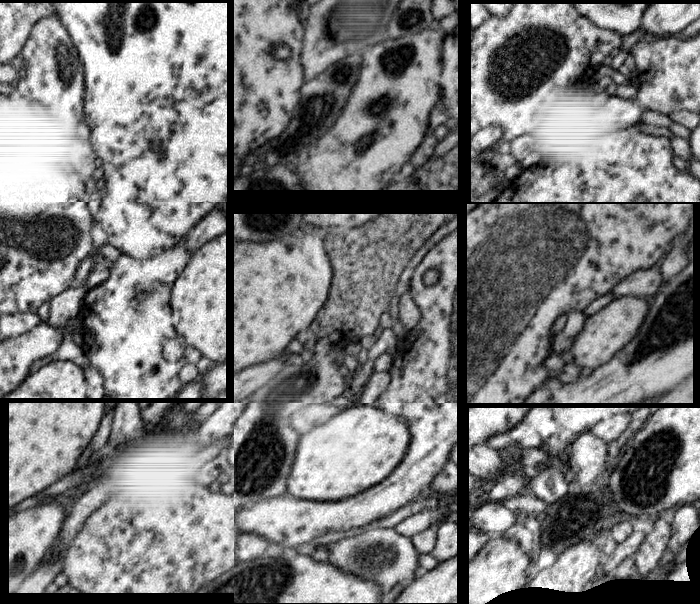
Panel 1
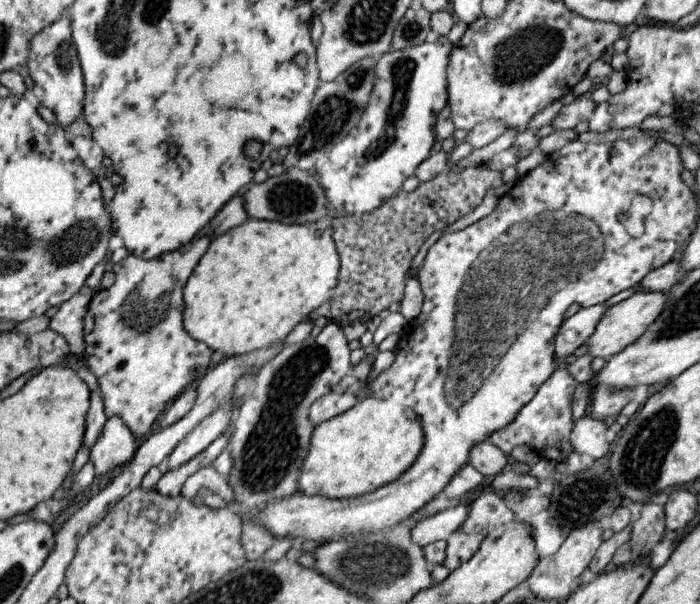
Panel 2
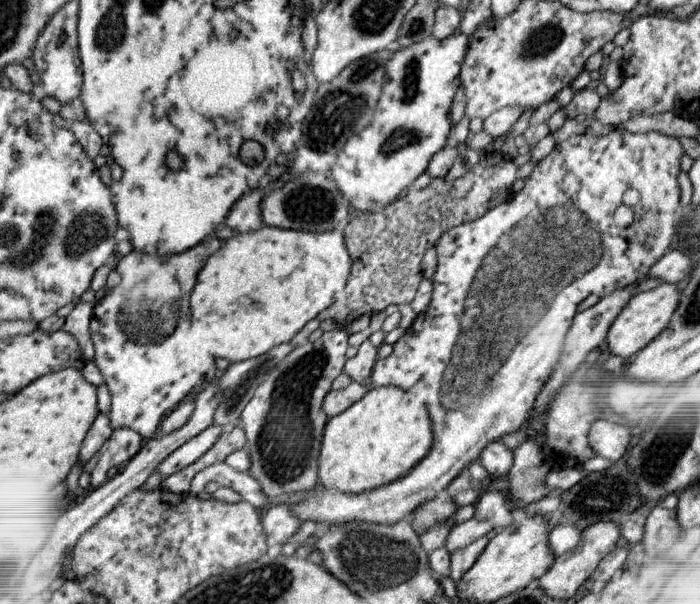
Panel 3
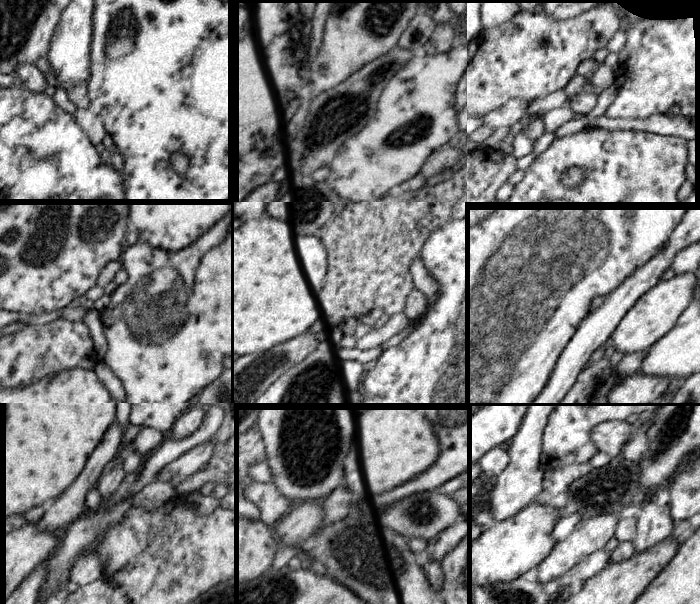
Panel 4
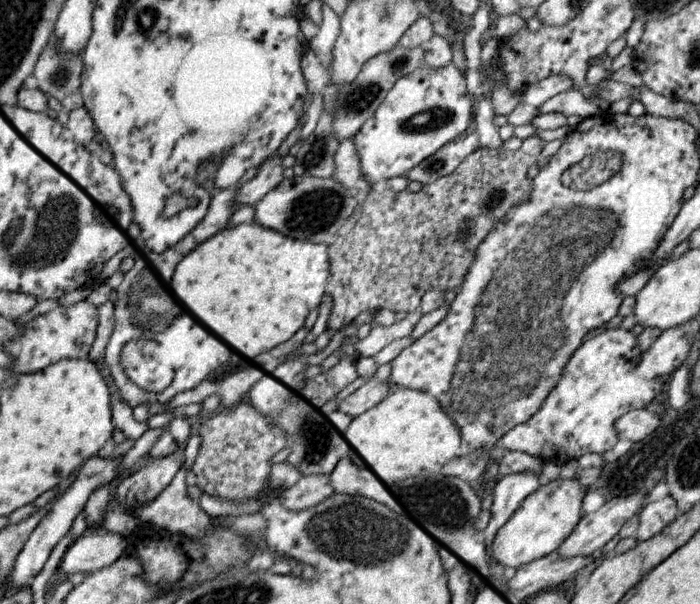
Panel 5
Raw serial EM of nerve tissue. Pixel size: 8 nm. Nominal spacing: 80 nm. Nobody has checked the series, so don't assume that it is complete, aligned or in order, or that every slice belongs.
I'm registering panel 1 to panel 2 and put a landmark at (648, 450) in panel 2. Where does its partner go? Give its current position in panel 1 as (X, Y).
(656, 460)

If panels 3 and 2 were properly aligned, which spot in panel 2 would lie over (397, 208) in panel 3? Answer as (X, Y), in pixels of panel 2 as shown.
(384, 207)

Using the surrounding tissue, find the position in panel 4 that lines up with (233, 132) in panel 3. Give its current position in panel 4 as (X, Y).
(254, 133)

